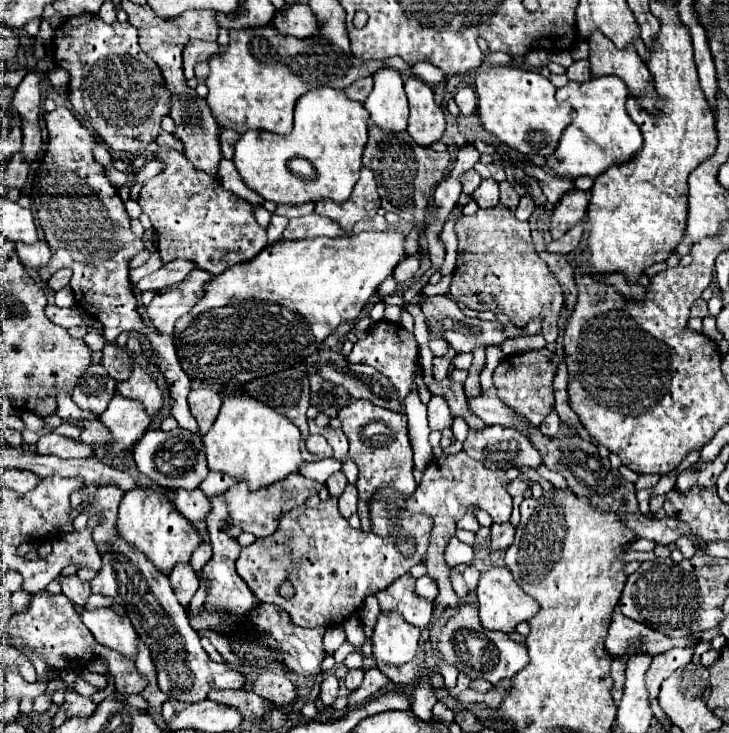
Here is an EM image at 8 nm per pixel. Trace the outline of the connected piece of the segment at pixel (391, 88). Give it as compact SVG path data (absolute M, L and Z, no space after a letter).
M378 70L374 74L374 90L366 98L364 108L378 128L384 132L402 132L408 128L408 100L404 82L396 70Z

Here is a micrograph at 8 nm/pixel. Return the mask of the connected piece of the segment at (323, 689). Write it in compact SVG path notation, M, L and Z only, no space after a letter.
M326 674L320 684L320 700L330 706L338 696L338 678L334 674Z

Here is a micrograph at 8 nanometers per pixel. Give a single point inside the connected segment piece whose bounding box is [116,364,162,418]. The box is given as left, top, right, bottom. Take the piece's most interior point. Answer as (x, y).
(141, 387)

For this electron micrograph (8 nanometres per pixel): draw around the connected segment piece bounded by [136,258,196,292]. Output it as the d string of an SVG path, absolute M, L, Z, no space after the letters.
M180 258L180 260L172 260L172 262L164 264L160 270L144 276L144 278L136 284L136 288L138 288L140 292L144 292L144 290L160 290L160 288L164 288L164 286L178 284L178 282L182 282L182 280L188 276L188 272L194 270L194 268L196 268L196 266L194 266L192 262L188 262L188 260L182 260L182 258Z

